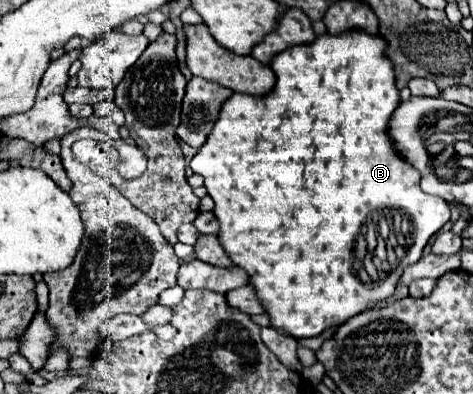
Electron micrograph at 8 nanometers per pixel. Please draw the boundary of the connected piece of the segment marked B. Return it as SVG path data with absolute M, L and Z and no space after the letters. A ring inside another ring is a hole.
M343 31L341 35L323 33L323 35L315 37L315 41L311 41L309 45L293 45L293 47L277 53L271 61L271 69L277 77L275 87L267 95L261 95L261 97L231 95L221 105L217 123L213 125L213 131L209 133L207 143L203 143L199 147L199 151L195 153L195 157L191 159L189 165L195 173L205 177L207 193L215 201L213 213L221 223L221 231L219 231L221 245L223 245L225 253L233 259L233 265L239 265L249 275L249 283L255 287L261 303L265 305L265 313L271 317L271 325L277 327L277 329L283 329L285 333L289 333L293 337L313 337L313 335L319 335L323 329L327 329L331 325L345 323L353 315L357 315L363 309L371 307L375 301L391 297L393 291L395 291L395 281L401 275L401 271L405 267L413 265L415 261L419 261L421 251L427 245L429 237L433 233L437 233L449 221L451 209L449 209L447 201L443 201L441 197L423 193L421 187L419 187L419 171L411 163L401 159L401 155L397 155L397 147L395 147L395 143L389 135L389 119L391 119L393 111L399 107L401 99L399 99L399 89L395 87L393 63L389 63L389 59L385 59L385 43L381 43L381 35L365 35L365 31ZM385 207L403 209L405 213L409 213L413 217L413 225L415 225L413 245L407 247L405 257L397 263L397 267L385 279L377 279L373 283L363 283L357 277L357 273L353 271L355 237L359 235L361 225L365 223L367 215L371 211L385 209Z

